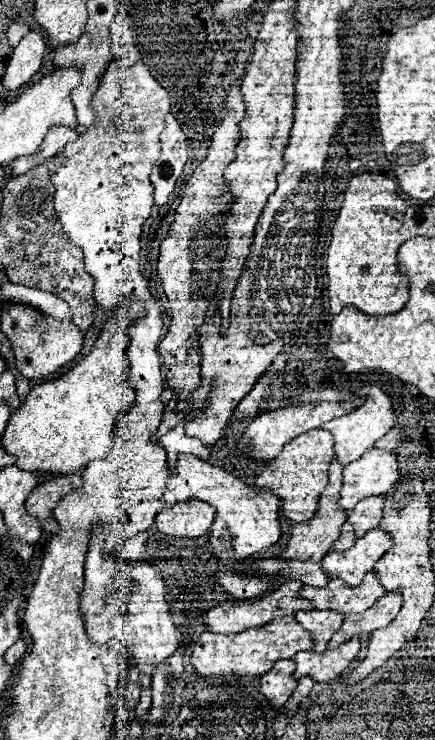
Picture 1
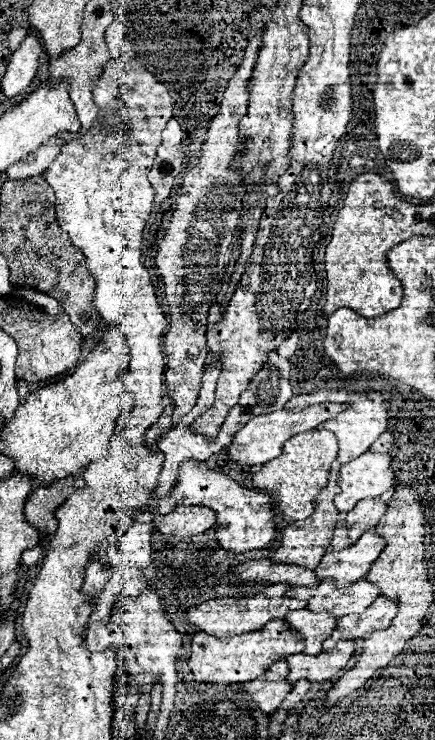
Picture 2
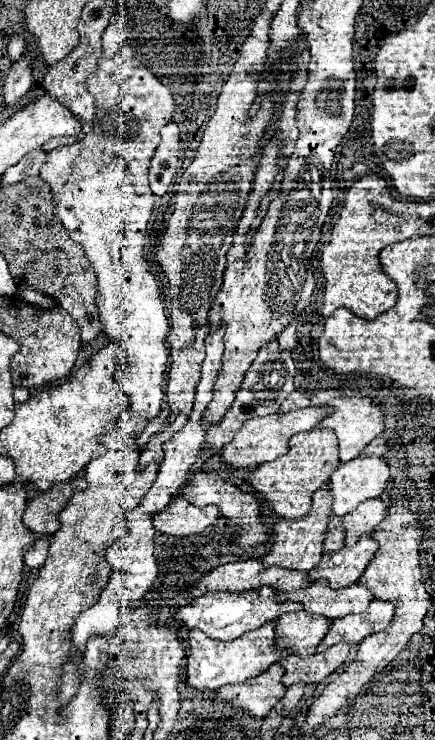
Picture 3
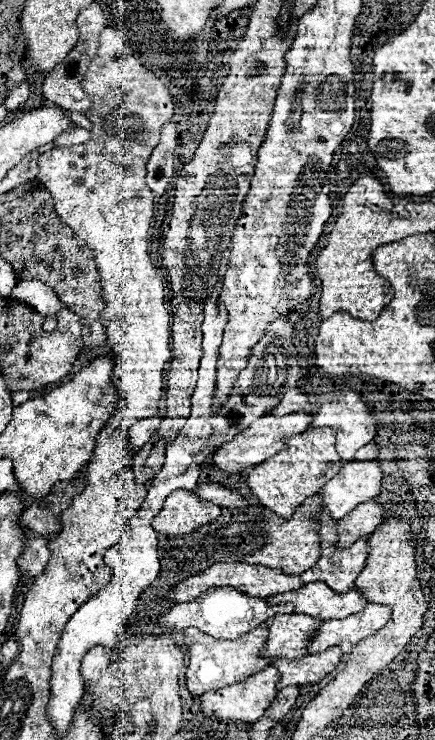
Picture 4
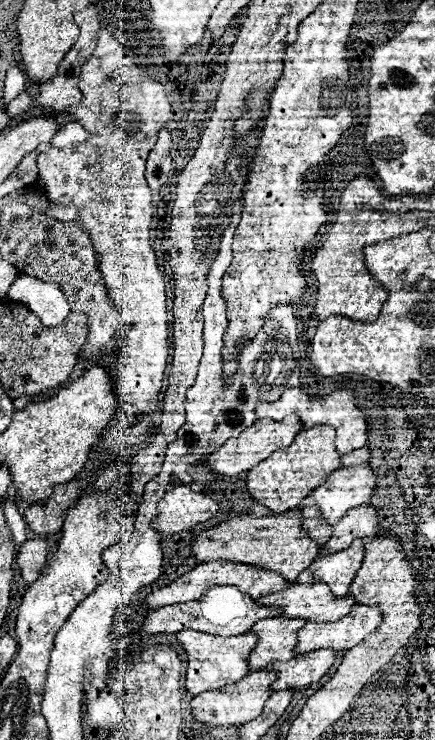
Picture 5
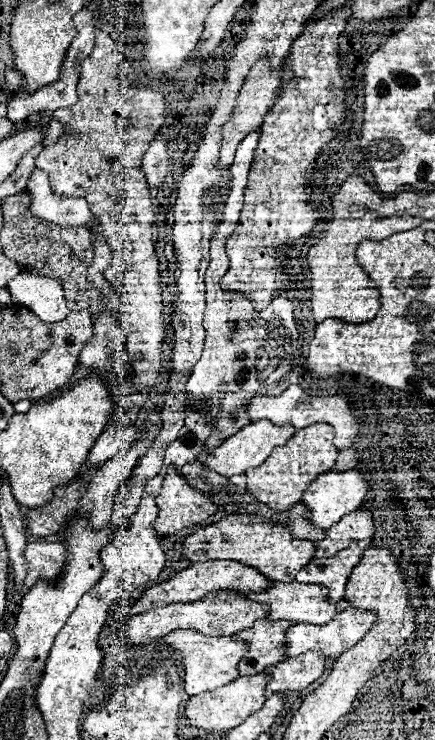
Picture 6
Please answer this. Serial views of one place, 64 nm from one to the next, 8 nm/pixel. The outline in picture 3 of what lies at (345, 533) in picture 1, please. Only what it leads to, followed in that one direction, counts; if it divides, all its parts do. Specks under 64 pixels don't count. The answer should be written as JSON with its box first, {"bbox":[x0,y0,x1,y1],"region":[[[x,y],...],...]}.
{"bbox":[324,516,344,552],"region":[[[332,516],[328,522],[328,530],[326,530],[326,540],[324,540],[324,550],[326,552],[334,552],[334,550],[342,550],[344,548],[344,528],[342,528],[342,520],[338,516]]]}

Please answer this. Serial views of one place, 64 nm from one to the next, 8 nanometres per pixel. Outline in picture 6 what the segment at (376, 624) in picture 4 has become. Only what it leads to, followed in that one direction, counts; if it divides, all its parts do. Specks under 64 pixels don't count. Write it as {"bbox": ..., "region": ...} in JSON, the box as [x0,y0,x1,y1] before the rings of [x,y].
{"bbox":[282,606,376,660],"region":[[[348,606],[346,610],[338,612],[328,624],[318,626],[318,624],[304,624],[304,622],[300,622],[300,624],[290,626],[286,630],[286,642],[282,646],[282,652],[292,658],[292,656],[304,654],[308,650],[318,650],[318,652],[326,654],[330,660],[334,660],[340,654],[344,654],[346,650],[350,650],[356,642],[360,642],[360,638],[372,628],[374,622],[376,622],[376,616],[374,614],[370,614],[366,610],[356,610],[356,608]]]}

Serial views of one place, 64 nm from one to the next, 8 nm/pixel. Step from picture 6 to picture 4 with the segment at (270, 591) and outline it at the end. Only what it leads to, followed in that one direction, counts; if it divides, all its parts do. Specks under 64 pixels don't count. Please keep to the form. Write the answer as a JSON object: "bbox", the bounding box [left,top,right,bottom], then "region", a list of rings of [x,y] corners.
{"bbox":[266,582,368,620],"region":[[[312,582],[298,590],[290,590],[284,594],[276,594],[266,598],[270,604],[294,604],[296,614],[308,614],[318,620],[342,620],[350,614],[362,610],[368,602],[358,594],[358,590],[350,590],[346,594],[336,594],[324,582]]]}

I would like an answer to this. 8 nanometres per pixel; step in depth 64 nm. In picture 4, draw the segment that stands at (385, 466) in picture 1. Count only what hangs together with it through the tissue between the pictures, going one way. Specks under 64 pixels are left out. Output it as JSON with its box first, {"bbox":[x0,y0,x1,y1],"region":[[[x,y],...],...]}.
{"bbox":[324,460,382,520],"region":[[[374,460],[346,462],[340,472],[324,484],[324,508],[334,520],[340,520],[358,504],[368,502],[380,494],[382,470]]]}

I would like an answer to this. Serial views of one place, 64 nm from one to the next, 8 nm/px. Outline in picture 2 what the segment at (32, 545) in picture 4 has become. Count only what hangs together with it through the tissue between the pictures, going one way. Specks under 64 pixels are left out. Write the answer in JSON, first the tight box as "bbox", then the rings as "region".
{"bbox":[22,544,44,566],"region":[[[42,544],[30,548],[30,550],[26,550],[26,552],[22,554],[22,562],[24,562],[26,566],[36,566],[36,564],[40,564],[42,558],[44,558],[44,546],[42,546]]]}

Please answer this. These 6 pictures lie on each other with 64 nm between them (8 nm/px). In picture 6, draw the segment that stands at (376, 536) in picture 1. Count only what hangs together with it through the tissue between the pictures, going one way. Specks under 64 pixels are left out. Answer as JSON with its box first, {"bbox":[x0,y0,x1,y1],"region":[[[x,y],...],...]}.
{"bbox":[298,542,362,602],"region":[[[352,542],[346,550],[340,550],[332,558],[318,558],[310,560],[308,566],[298,572],[298,582],[318,582],[328,588],[330,602],[338,602],[344,598],[344,586],[348,582],[348,576],[352,568],[360,562],[362,550],[358,548],[358,542]]]}

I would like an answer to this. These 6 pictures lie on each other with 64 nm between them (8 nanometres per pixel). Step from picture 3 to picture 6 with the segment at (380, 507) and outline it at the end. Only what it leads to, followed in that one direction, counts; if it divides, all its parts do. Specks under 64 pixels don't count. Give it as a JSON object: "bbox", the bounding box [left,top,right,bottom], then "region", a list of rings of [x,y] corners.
{"bbox":[314,510,376,558],"region":[[[354,510],[346,518],[342,518],[336,526],[326,530],[326,538],[316,544],[314,558],[324,558],[324,556],[334,556],[334,552],[340,552],[346,548],[352,540],[356,542],[372,542],[376,534],[374,518],[368,510]]]}

